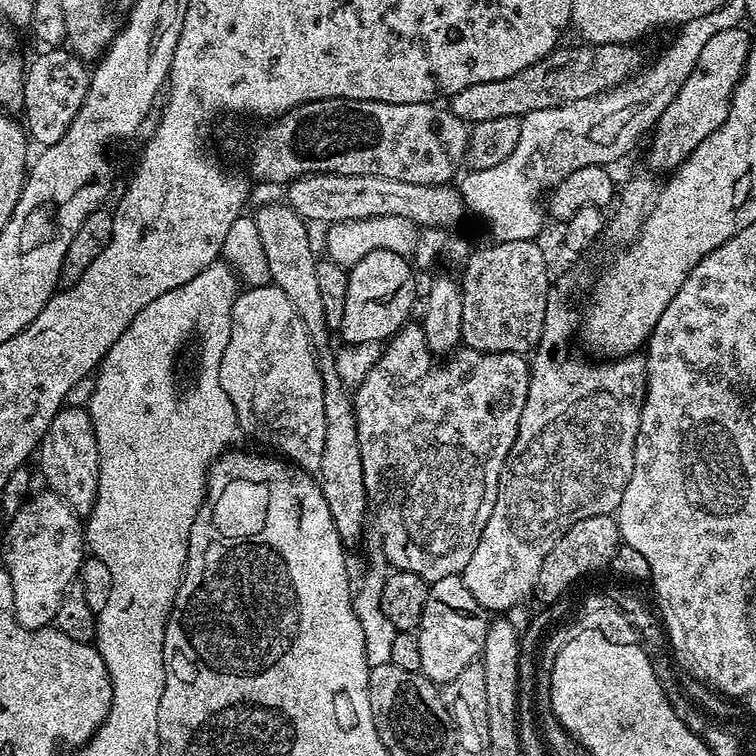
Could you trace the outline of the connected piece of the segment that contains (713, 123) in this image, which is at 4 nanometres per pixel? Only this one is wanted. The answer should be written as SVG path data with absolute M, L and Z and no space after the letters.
M744 26L718 30L718 34L714 34L714 38L706 42L706 47L698 58L696 71L690 74L690 78L686 78L686 82L682 82L678 94L674 94L674 102L666 106L650 133L650 167L668 168L667 170L679 168L686 157L698 150L699 144L706 142L706 138L710 138L710 134L714 134L714 130L718 130L726 122L728 108L732 104L732 92L740 81L740 75L744 73L748 52L754 47L754 40L748 37L747 30L749 31Z

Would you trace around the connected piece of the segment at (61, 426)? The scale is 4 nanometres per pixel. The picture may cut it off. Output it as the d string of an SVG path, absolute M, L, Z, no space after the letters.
M65 406L57 412L50 422L44 437L40 439L38 457L40 472L44 475L47 491L57 492L66 506L81 518L92 514L92 507L98 494L100 477L100 455L96 445L96 431L87 407L71 408Z

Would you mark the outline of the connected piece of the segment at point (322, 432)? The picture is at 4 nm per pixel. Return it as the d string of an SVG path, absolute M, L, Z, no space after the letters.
M275 286L245 287L233 300L230 342L226 342L226 352L222 354L218 378L234 406L241 433L249 432L261 449L271 450L305 470L318 468L326 435L322 378L307 330L282 290Z

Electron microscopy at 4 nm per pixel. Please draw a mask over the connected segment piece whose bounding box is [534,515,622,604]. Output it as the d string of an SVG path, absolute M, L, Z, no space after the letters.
M615 515L591 516L582 518L582 522L574 522L574 526L570 526L570 530L562 534L558 542L554 542L554 550L542 558L534 589L535 599L540 599L544 604L554 603L575 580L580 580L591 572L607 569L605 561L613 557L621 546L620 527L616 525Z

